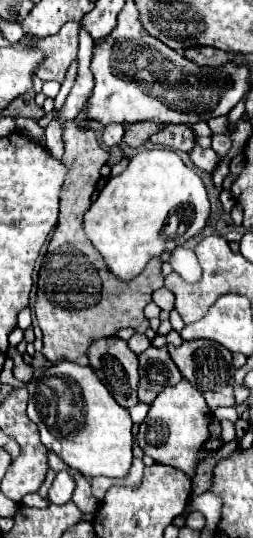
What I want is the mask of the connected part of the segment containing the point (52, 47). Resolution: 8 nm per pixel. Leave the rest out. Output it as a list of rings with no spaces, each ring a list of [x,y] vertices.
[[[67,22],[59,34],[49,36],[49,38],[31,38],[31,42],[37,42],[49,58],[45,60],[45,66],[37,70],[37,76],[47,82],[47,80],[57,80],[63,82],[69,64],[77,58],[77,34],[79,34],[79,24],[77,22]]]

